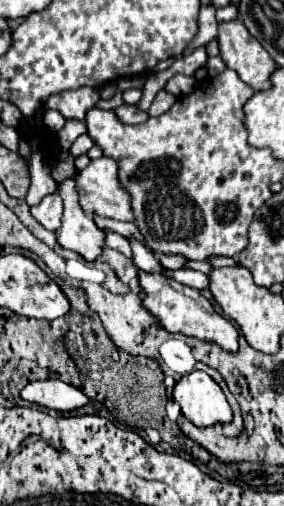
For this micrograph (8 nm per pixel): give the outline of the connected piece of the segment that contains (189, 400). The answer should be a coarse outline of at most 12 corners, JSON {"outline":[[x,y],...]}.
{"outline":[[204,371],[184,375],[174,401],[196,427],[232,421],[220,385]]}

